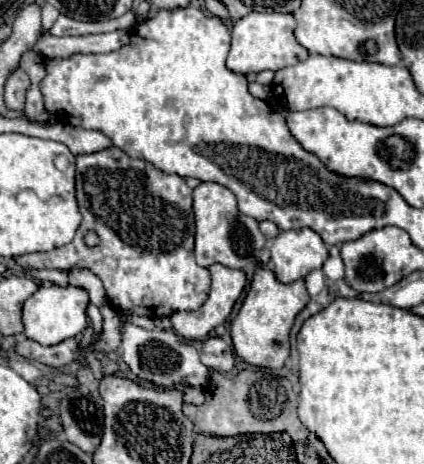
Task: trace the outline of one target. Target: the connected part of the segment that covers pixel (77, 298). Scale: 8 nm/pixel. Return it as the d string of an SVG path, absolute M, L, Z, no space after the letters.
M50 285L40 287L30 299L26 299L22 307L22 323L24 323L24 335L38 341L40 345L56 345L64 339L76 337L80 331L86 329L88 317L86 309L90 305L88 291L74 285Z

